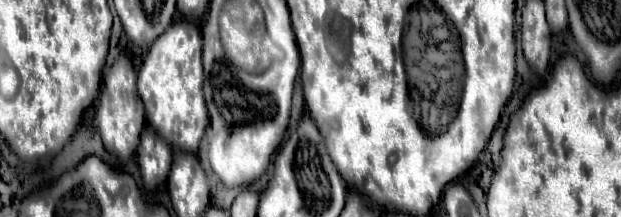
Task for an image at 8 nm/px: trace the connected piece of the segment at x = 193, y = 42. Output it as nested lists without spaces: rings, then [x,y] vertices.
[[[177,18],[173,24],[151,44],[137,78],[137,90],[145,104],[147,122],[185,152],[197,152],[199,142],[209,124],[209,114],[203,98],[203,38],[195,22]]]

